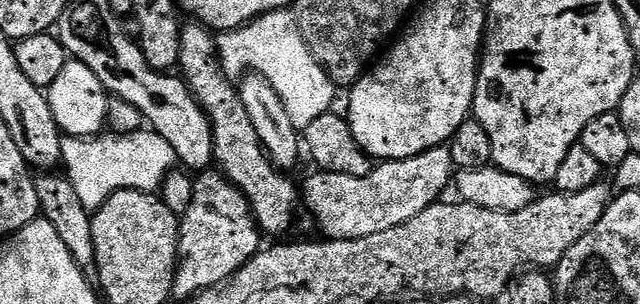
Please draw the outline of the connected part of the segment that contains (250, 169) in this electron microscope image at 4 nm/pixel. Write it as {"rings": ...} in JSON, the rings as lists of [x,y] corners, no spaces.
{"rings":[[[188,21],[180,29],[179,74],[201,104],[212,123],[212,149],[215,166],[248,198],[252,206],[252,215],[265,236],[284,237],[296,219],[298,207],[298,187],[288,180],[285,172],[276,168],[264,151],[250,117],[246,114],[246,105],[242,105],[237,84],[224,73],[220,56],[216,53],[216,40],[209,28]]]}

